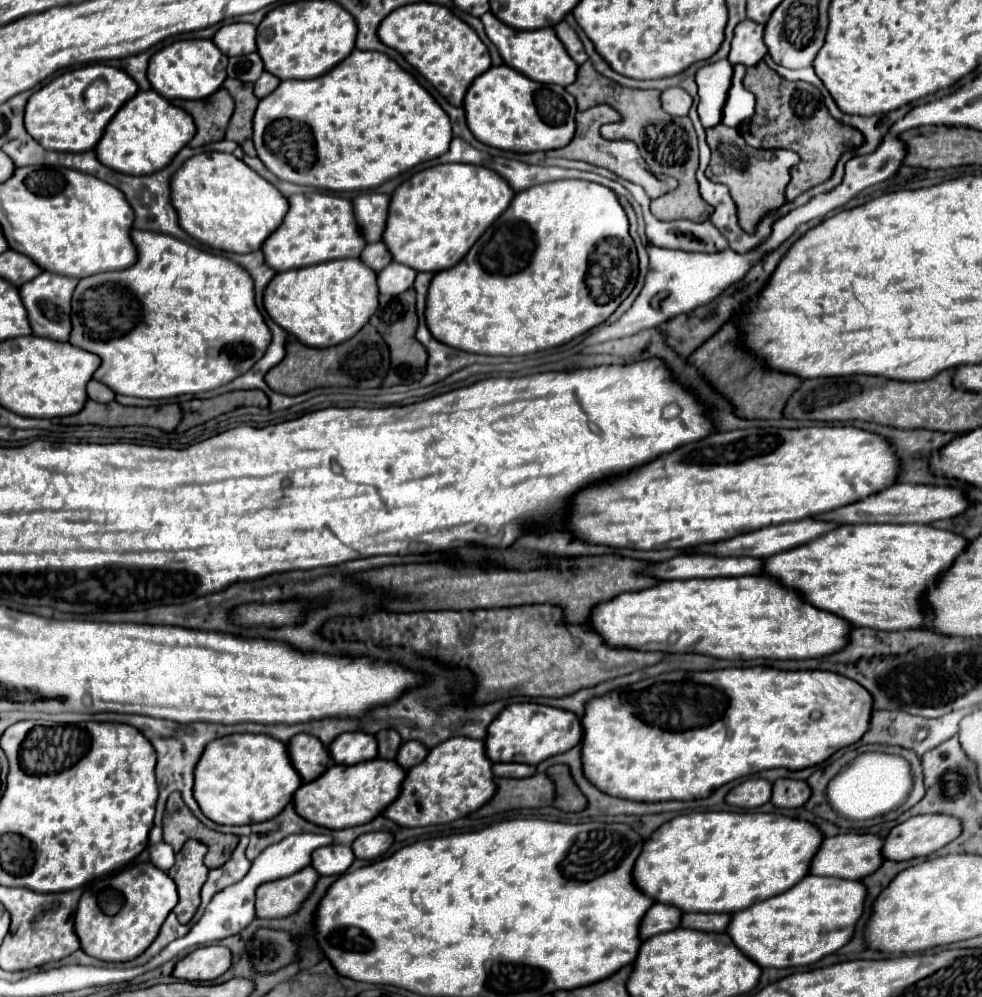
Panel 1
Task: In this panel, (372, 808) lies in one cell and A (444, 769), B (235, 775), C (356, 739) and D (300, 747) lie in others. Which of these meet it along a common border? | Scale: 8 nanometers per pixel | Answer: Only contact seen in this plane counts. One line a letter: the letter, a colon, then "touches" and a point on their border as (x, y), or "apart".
A: touches (398, 795)
B: touches (295, 791)
C: touches (354, 763)
D: touches (318, 775)

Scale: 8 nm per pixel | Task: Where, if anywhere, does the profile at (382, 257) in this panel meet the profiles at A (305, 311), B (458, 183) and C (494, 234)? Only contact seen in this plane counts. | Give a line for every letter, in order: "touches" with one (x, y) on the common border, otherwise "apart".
A: touches (367, 265)
B: touches (388, 249)
C: apart

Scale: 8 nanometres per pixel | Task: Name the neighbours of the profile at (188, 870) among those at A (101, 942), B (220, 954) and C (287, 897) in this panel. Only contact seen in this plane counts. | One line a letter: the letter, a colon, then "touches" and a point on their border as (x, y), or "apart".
A: touches (175, 887)
B: apart
C: apart

